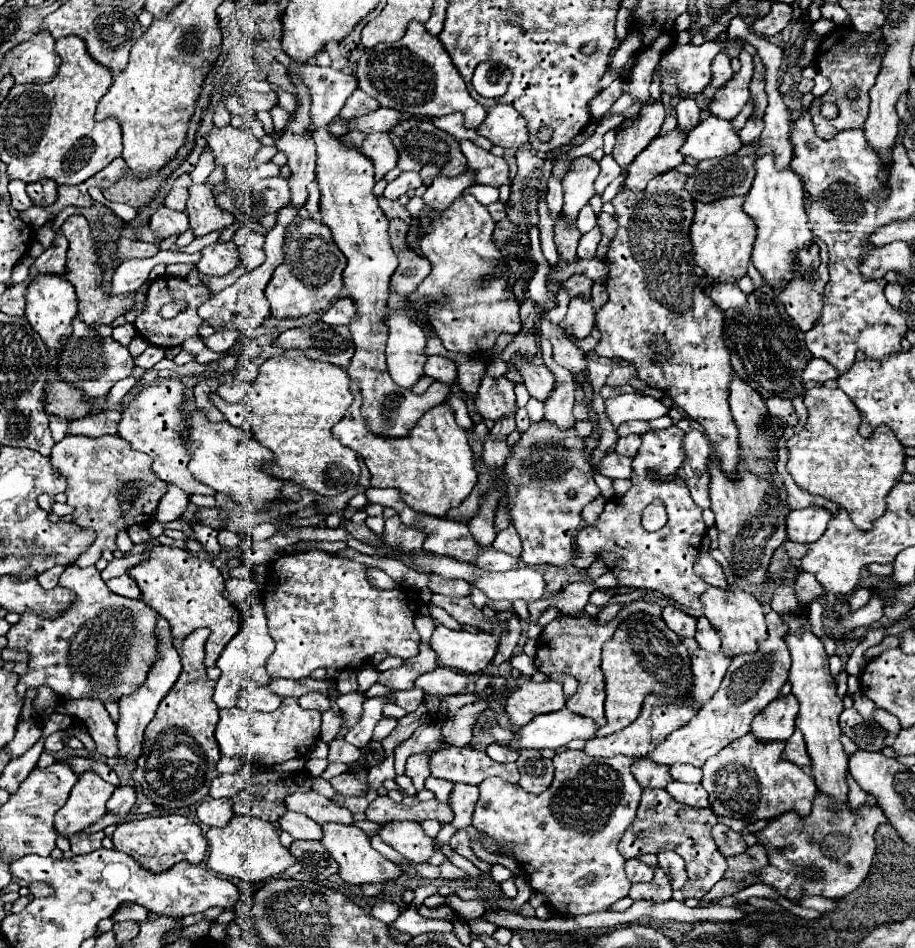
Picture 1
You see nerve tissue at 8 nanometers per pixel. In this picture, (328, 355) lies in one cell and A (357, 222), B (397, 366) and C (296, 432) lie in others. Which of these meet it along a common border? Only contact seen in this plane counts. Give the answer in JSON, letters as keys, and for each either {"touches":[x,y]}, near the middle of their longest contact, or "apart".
{"A":{"touches":[353,343]},"B":"apart","C":{"touches":[313,358]}}

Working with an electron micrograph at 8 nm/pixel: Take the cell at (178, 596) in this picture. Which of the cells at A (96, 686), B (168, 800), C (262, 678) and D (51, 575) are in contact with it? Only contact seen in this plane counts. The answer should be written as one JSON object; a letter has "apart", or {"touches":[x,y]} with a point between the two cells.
{"A":{"touches":[149,606]},"B":{"touches":[205,642]},"C":{"touches":[225,645]},"D":"apart"}

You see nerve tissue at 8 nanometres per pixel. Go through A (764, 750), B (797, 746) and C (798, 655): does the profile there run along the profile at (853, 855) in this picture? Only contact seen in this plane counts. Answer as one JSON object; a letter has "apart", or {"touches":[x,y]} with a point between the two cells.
{"A":{"touches":[796,812]},"B":"apart","C":{"touches":[833,800]}}

